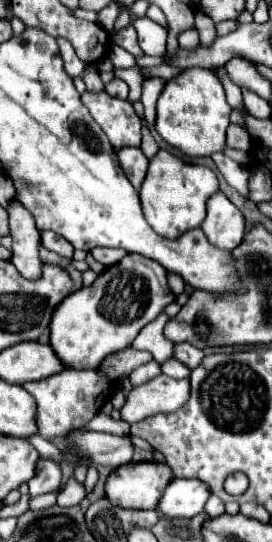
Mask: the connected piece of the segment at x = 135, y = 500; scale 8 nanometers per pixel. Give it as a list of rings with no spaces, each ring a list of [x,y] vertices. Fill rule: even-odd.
[[[127,463],[109,473],[105,497],[121,509],[157,509],[159,495],[163,495],[171,475],[163,463]]]

